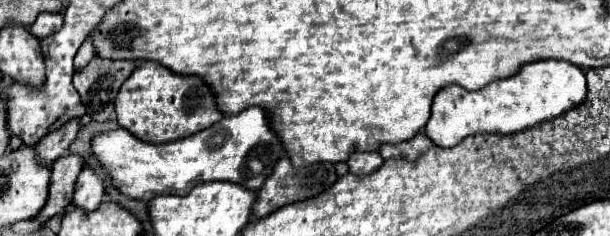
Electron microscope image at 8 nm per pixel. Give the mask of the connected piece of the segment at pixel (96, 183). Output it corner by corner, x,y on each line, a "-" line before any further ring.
82,169
82,173
78,175
78,181
76,181
76,187
74,187
72,205
78,205
86,211
94,211
102,203
102,197
104,197
102,177
98,173
94,173
92,169

